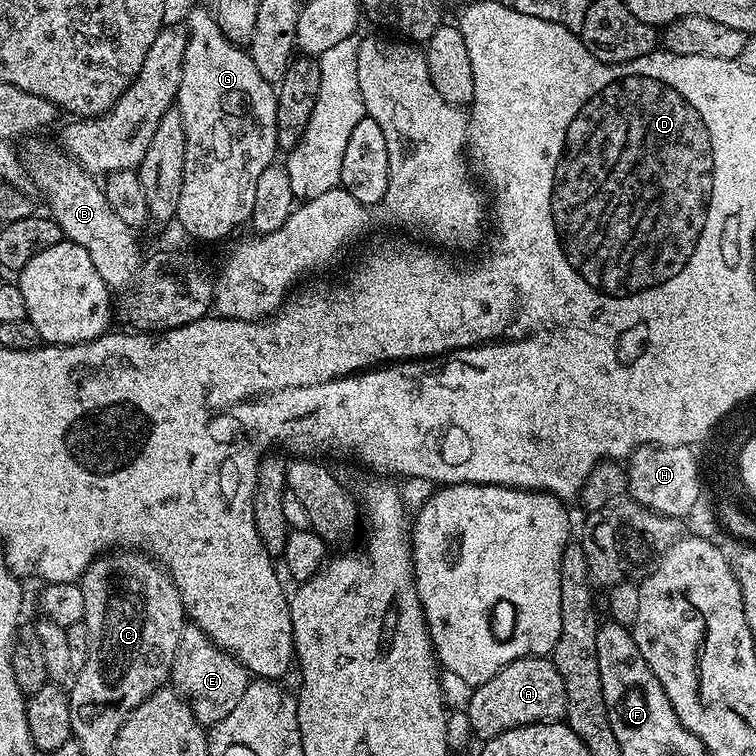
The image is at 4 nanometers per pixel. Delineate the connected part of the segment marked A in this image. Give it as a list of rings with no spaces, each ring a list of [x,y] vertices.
[[[523,656],[510,662],[490,682],[475,685],[471,692],[466,711],[473,733],[481,741],[527,724],[551,724],[565,719],[566,690],[562,686],[562,674],[558,674],[547,656]]]

